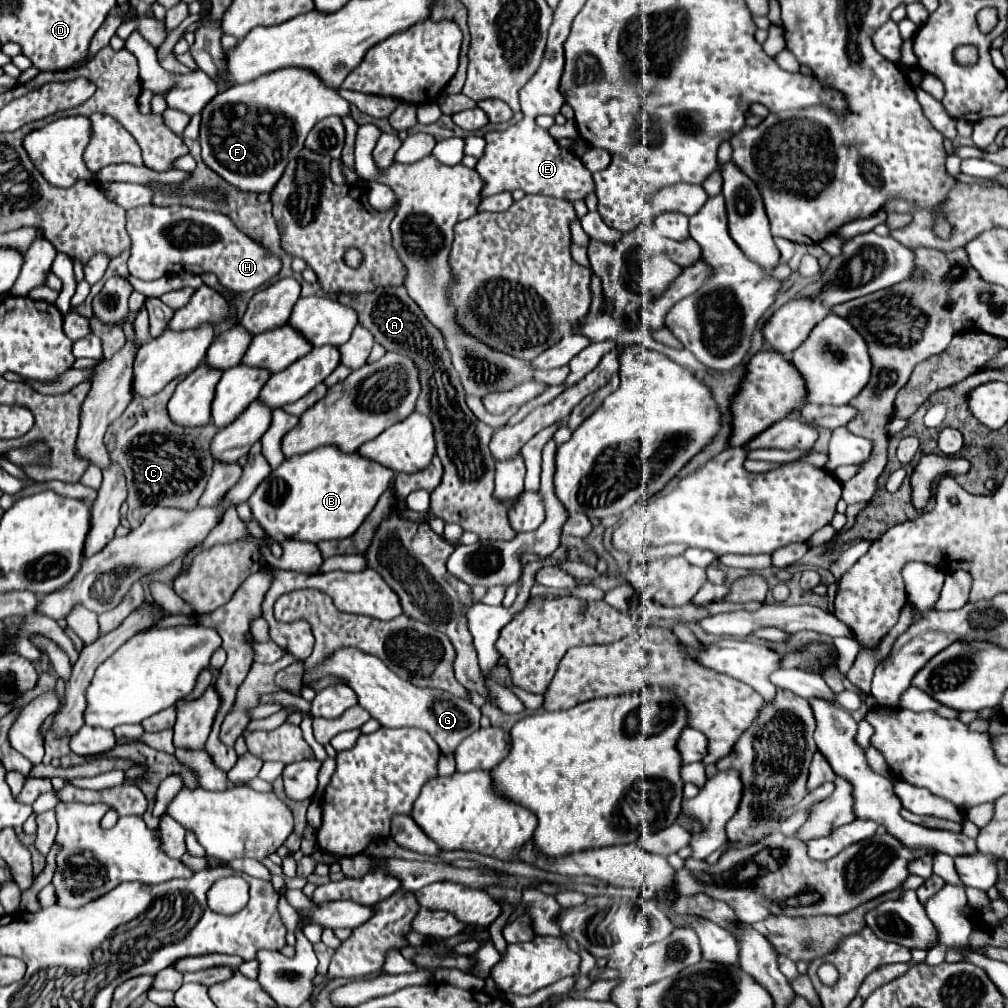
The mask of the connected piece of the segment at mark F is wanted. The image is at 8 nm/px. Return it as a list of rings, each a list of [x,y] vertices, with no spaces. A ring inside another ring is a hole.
[[[278,69],[264,77],[258,77],[242,87],[228,87],[218,93],[204,109],[202,109],[202,125],[200,125],[200,145],[204,163],[222,175],[228,183],[254,193],[270,193],[272,187],[284,173],[286,163],[298,155],[304,147],[304,139],[308,131],[330,115],[350,115],[350,103],[342,99],[334,89],[326,87],[312,71],[306,69]]]

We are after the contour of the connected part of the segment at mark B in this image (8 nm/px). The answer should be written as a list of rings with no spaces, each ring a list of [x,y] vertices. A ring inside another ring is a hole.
[[[322,447],[310,455],[282,461],[256,487],[248,503],[252,517],[260,523],[272,541],[300,539],[320,543],[320,537],[346,539],[356,533],[364,519],[372,513],[378,497],[390,485],[394,471],[366,457],[342,455],[336,447]]]

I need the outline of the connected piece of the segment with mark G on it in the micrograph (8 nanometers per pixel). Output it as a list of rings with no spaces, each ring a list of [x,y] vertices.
[[[340,649],[340,651],[336,651],[332,659],[328,659],[326,663],[320,663],[316,669],[310,671],[310,675],[306,677],[306,683],[314,681],[314,679],[318,679],[322,675],[342,677],[356,691],[360,707],[364,707],[382,727],[418,727],[418,729],[424,729],[438,743],[438,747],[440,747],[442,753],[452,753],[460,745],[462,739],[466,739],[476,729],[480,729],[480,709],[476,705],[472,705],[470,701],[458,699],[458,697],[454,697],[454,695],[450,695],[448,691],[442,691],[442,689],[414,687],[414,685],[406,683],[404,679],[400,679],[394,671],[390,671],[378,657],[362,653],[358,649]]]

